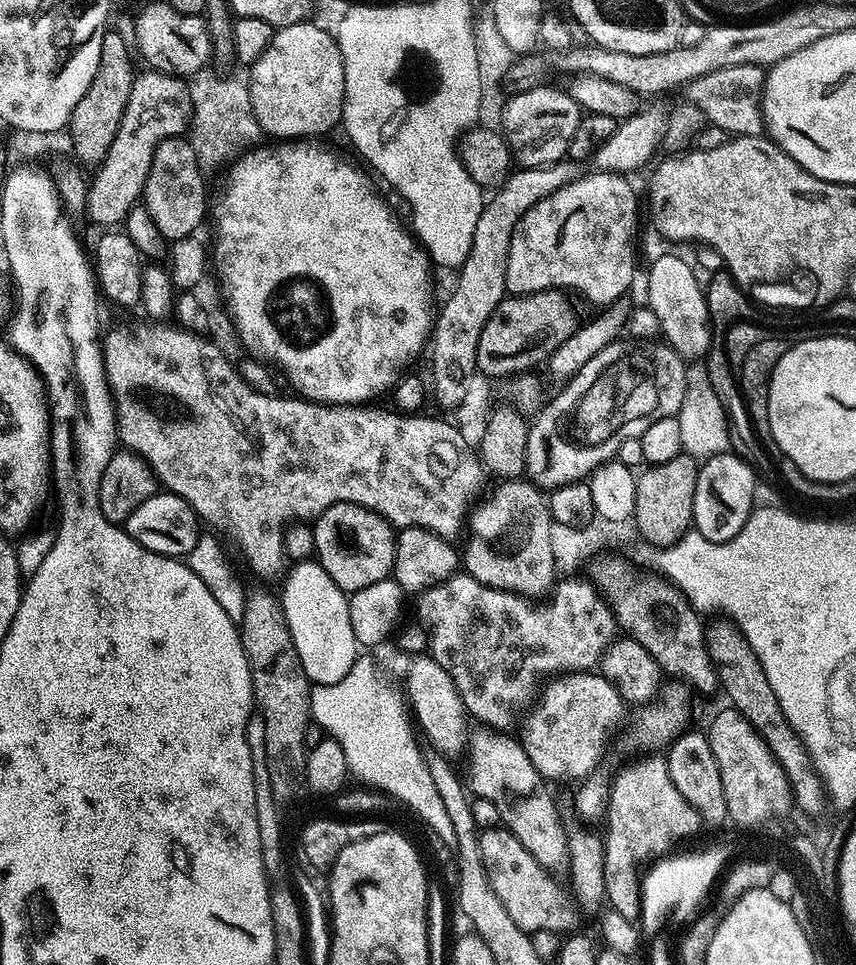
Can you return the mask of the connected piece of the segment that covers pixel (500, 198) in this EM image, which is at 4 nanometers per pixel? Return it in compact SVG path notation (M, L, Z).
M565 158L558 163L546 168L520 168L513 171L503 185L496 188L485 199L482 214L478 214L478 226L474 226L474 242L470 242L470 254L466 254L464 263L458 269L460 277L456 280L456 289L448 296L448 301L444 304L444 309L439 309L438 315L434 320L434 327L430 337L430 352L432 348L432 384L434 389L434 400L447 410L453 410L462 402L465 397L466 386L469 385L470 378L477 374L476 370L476 347L478 338L482 338L482 330L494 314L494 310L506 298L506 266L510 258L510 242L514 238L514 230L518 226L520 219L530 210L539 200L554 194L562 186L566 186L571 180L577 180L582 174L582 168L577 161Z

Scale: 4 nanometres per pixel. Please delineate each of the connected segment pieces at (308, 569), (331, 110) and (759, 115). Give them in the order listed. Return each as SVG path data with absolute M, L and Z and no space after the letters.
M315 559L301 560L291 567L287 569L289 582L304 587L304 616L308 619L304 644L302 640L305 673L313 685L342 682L342 678L350 674L350 666L354 666L358 659L358 645L353 627L350 626L349 597Z
M313 22L286 26L273 31L267 50L250 65L252 80L247 81L248 93L256 123L272 138L320 138L323 132L341 123L344 114L344 63L340 47L331 31Z
M759 64L726 66L689 82L686 100L704 114L708 124L726 130L733 137L762 136L766 132L762 107L765 75L765 69Z

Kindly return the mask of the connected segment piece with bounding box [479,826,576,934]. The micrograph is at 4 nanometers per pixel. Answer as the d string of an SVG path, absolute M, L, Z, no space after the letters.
M503 826L486 828L479 833L480 853L486 866L486 874L498 902L506 906L506 914L514 918L516 925L529 934L538 930L550 930L561 934L573 931L576 924L576 908L568 901L568 896L556 885L557 877L542 867L514 838L514 834Z

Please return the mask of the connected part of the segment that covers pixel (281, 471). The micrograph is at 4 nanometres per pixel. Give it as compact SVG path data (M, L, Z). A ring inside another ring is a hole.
M148 322L145 328L140 328L137 332L127 332L124 328L116 328L112 333L105 335L102 340L102 351L104 353L104 372L108 375L108 386L112 390L112 398L116 401L116 421L118 423L118 440L125 449L137 452L143 460L147 460L152 468L153 474L156 475L157 481L167 491L172 492L175 496L181 496L184 501L196 511L197 517L205 525L213 524L225 537L233 536L244 556L248 559L248 564L260 576L276 576L286 564L284 555L284 529L293 522L308 522L313 518L320 516L330 506L338 502L350 502L358 506L366 506L374 510L382 518L386 518L393 528L399 530L402 528L425 528L434 534L443 536L445 540L455 541L456 535L460 531L463 533L466 528L466 521L469 519L474 505L481 499L480 491L484 488L484 478L486 471L481 464L477 449L471 448L466 444L456 426L451 419L439 420L436 416L424 416L425 414L405 414L399 410L387 412L384 408L372 408L376 406L357 406L354 404L318 404L315 400L305 400L295 398L296 400L283 400L280 394L267 396L258 394L243 380L240 376L239 367L228 357L218 350L218 346L212 343L211 339L203 336L196 336L192 332L186 332L179 326L173 326L168 322ZM168 384L178 384L178 388L186 388L186 392L210 392L216 394L220 402L228 402L228 410L234 414L236 422L244 422L242 432L246 434L210 434L194 428L182 428L180 434L160 434L156 422L148 422L150 418L142 418L138 406L130 402L130 394L134 388L140 386L156 386L156 388L168 388Z

